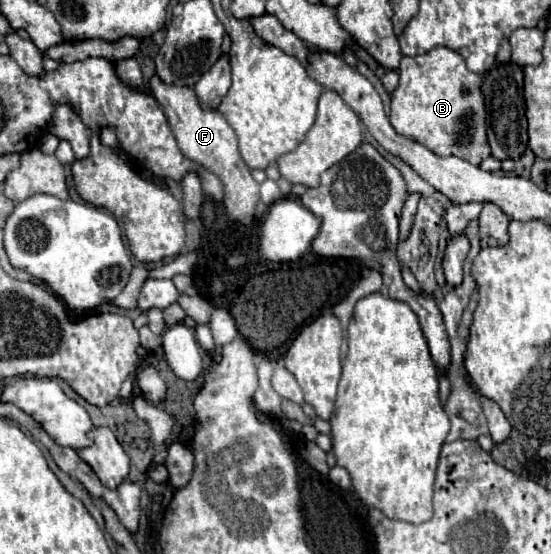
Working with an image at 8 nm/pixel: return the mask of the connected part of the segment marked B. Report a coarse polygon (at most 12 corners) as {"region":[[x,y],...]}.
{"region":[[448,47],[404,57],[392,127],[436,155],[490,155],[482,77]]}

